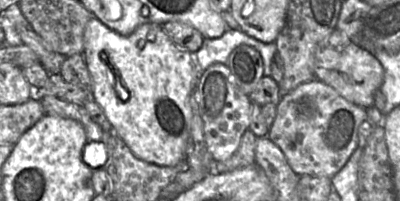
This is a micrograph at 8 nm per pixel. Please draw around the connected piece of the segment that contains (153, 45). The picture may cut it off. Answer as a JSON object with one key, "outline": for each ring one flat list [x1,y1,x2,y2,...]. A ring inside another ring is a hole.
{"outline":[[92,17,86,24,84,31,84,51,82,53,93,81,92,99,103,109,107,119,114,129,114,134,121,138,129,149,139,159,156,164,158,166,177,166,186,159,186,149,191,133,192,111,190,100,195,91,200,70,194,61,195,53,182,50,177,47,164,32,162,25,156,23,144,23,139,25,131,34,122,35,103,24,97,18]]}

